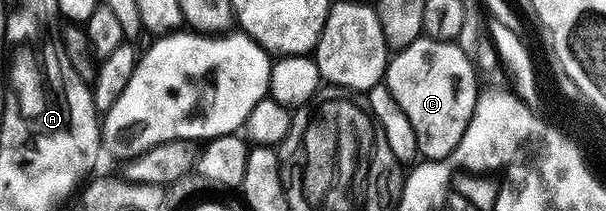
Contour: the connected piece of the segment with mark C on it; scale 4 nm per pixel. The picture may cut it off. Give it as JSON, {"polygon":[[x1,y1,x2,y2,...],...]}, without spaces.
{"polygon":[[425,35,417,37,387,60,384,83,392,91,392,99,400,103,400,111,408,115,412,131,416,131,419,154,427,161,452,155,480,99,480,78,464,51,452,41,436,41]]}

